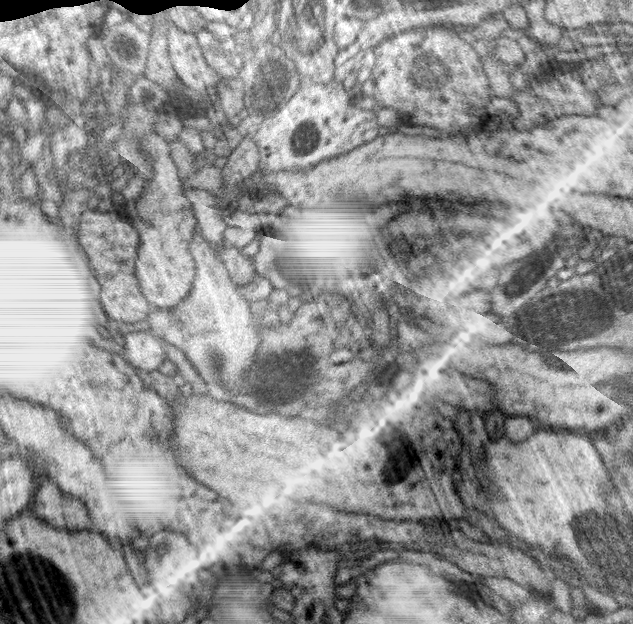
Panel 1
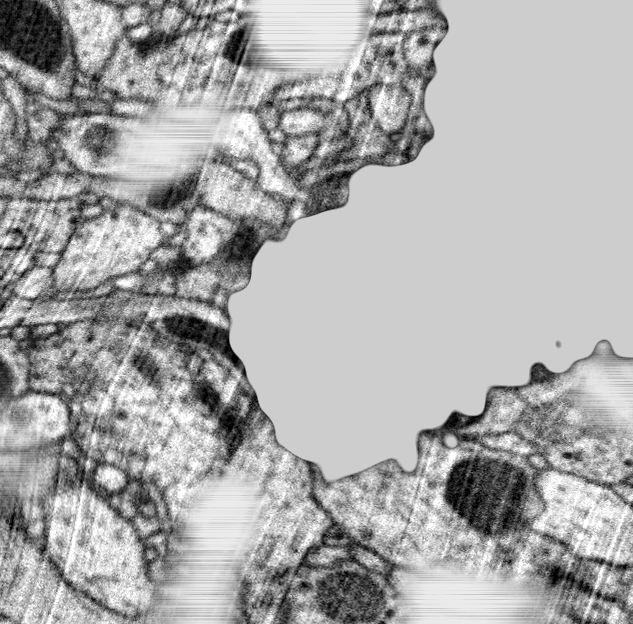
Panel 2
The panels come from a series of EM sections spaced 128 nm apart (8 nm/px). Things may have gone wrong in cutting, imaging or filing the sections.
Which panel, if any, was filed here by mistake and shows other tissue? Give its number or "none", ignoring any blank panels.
none

